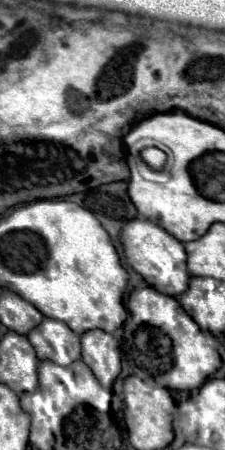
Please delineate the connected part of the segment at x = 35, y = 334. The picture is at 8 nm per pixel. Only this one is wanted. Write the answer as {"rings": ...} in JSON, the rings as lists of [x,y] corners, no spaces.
{"rings":[[[44,319],[32,333],[28,333],[28,341],[36,349],[38,359],[50,359],[58,365],[70,365],[80,359],[80,335],[76,335],[66,323],[58,319]]]}

